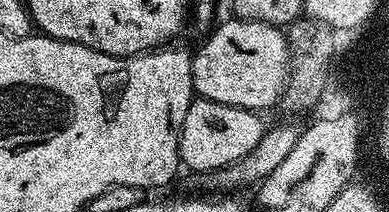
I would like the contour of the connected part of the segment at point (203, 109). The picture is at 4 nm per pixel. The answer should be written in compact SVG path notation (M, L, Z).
M194 98L188 107L187 116L183 119L180 129L180 143L177 146L178 160L196 174L233 164L235 161L253 152L265 132L265 124L258 112L245 110L242 107L223 105L210 99Z

